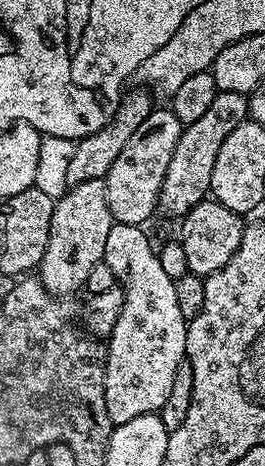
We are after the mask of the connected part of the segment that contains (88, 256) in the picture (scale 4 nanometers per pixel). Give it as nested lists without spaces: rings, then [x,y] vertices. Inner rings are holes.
[[[105,179],[84,181],[71,187],[54,204],[52,225],[48,229],[48,249],[44,249],[41,263],[56,267],[61,282],[68,283],[72,291],[81,292],[88,281],[88,273],[104,257],[104,244],[108,242],[108,229],[114,224],[108,209]]]

